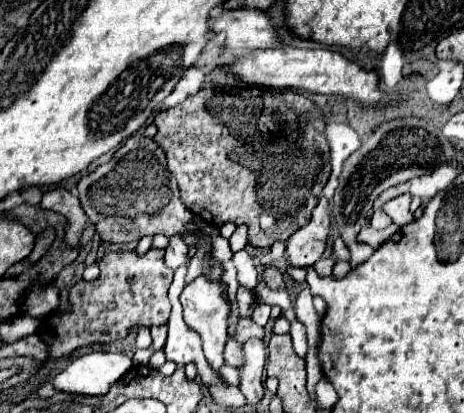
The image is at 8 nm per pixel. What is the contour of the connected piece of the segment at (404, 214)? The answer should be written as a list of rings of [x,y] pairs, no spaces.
[[[405,193],[405,195],[399,195],[399,197],[391,199],[391,201],[387,201],[381,209],[393,219],[395,225],[403,227],[403,225],[413,221],[413,213],[409,211],[409,203],[411,203],[411,195]]]

